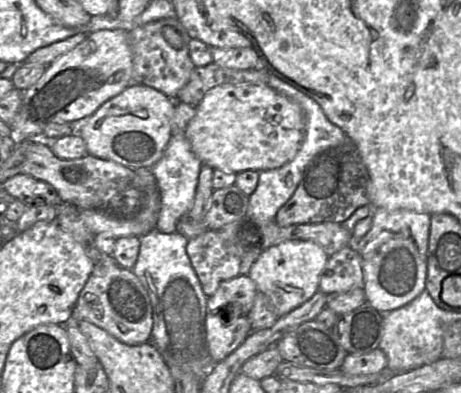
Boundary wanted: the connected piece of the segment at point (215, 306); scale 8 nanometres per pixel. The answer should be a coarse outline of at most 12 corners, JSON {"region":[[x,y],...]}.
{"region":[[248,275],[219,284],[207,298],[208,313],[232,315],[240,306],[246,316],[258,292]]}

